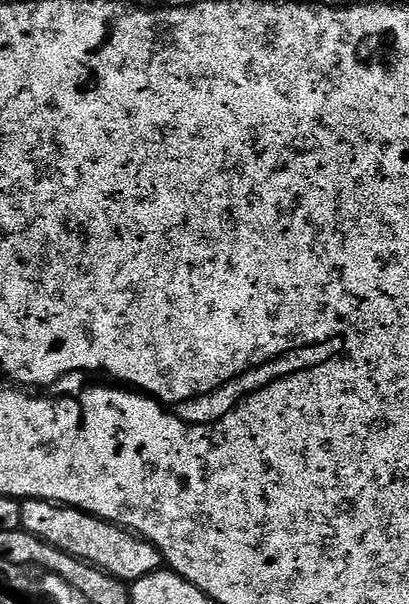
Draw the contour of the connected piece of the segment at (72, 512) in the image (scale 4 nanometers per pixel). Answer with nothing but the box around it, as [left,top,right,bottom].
[21,499,163,585]

